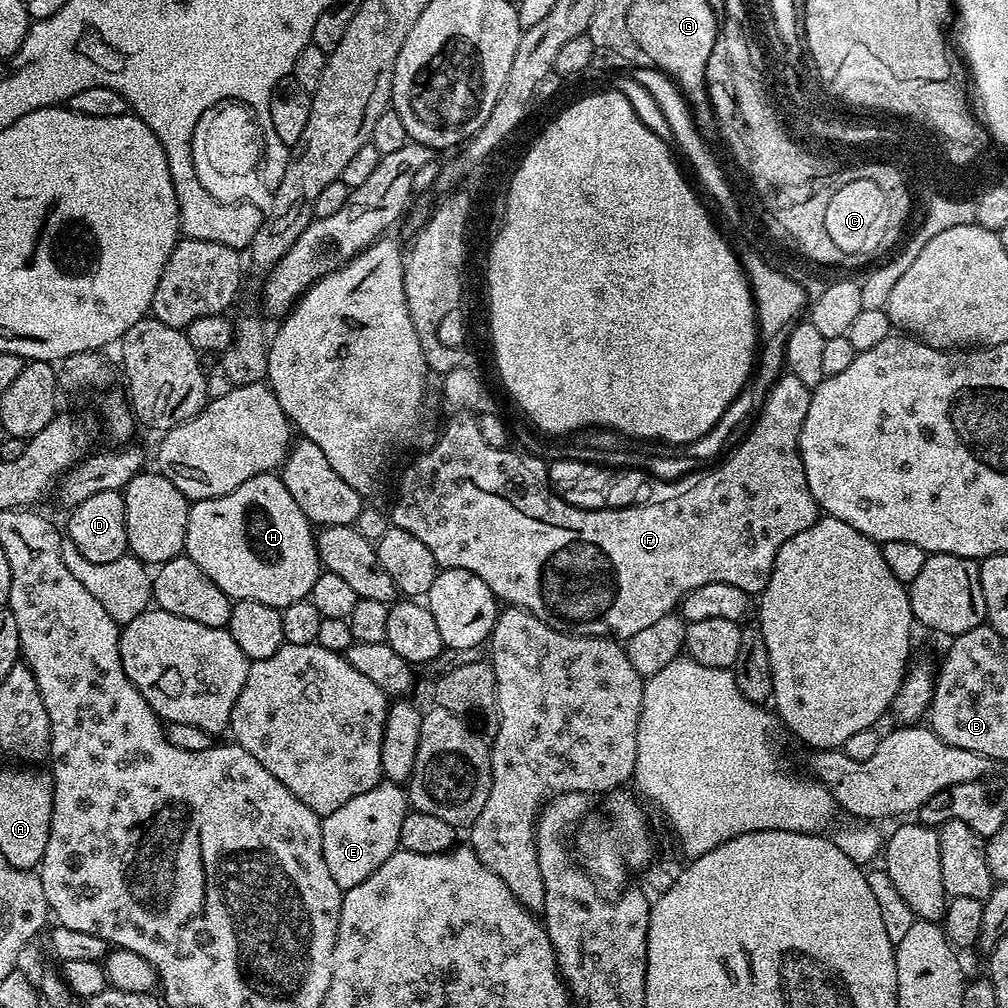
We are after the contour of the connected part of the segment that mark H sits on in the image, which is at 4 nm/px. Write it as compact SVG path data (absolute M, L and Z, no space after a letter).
M263 472L254 478L246 478L242 486L230 490L230 494L215 496L213 500L198 500L189 507L184 552L233 602L249 600L262 602L271 608L284 608L299 600L309 599L312 587L322 571L320 556L316 553L314 528L298 510L298 502L290 498L284 481L279 475Z

